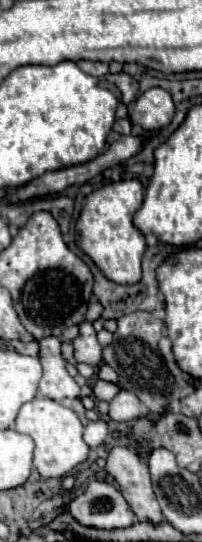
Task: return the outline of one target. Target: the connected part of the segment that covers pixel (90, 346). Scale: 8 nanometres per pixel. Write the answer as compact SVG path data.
M90 322L80 324L80 334L74 338L72 344L76 362L84 362L90 366L98 366L102 362L102 346L96 340L96 330Z

